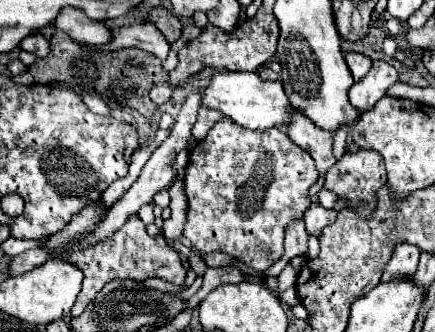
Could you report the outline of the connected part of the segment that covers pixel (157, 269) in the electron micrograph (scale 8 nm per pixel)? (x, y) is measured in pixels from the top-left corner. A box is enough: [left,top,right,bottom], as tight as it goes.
[65,216,187,316]

